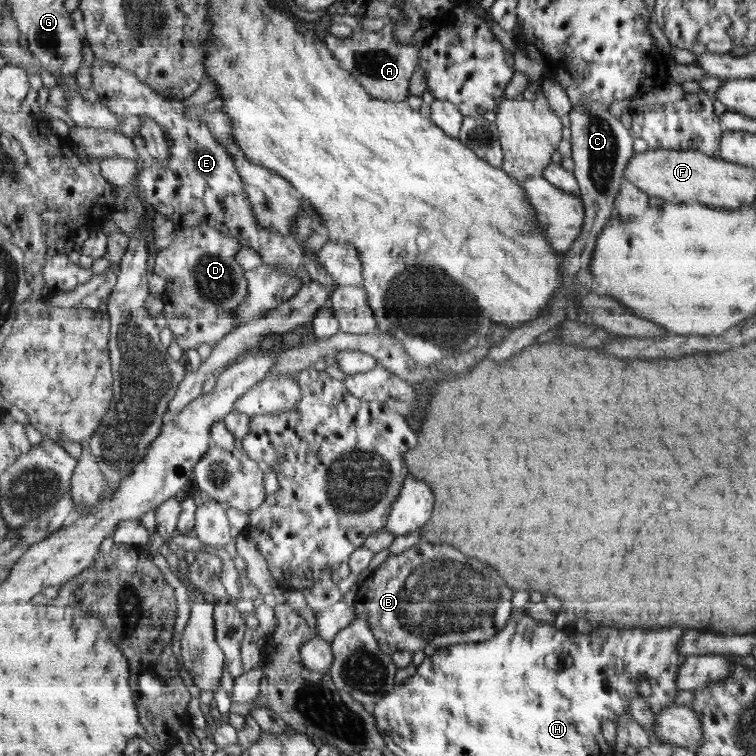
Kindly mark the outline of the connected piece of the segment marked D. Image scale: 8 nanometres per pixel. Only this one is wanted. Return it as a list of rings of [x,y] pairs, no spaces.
[[[195,225],[180,229],[175,235],[175,240],[166,249],[158,251],[154,260],[154,272],[166,281],[163,314],[171,335],[181,349],[197,350],[201,344],[216,347],[225,335],[235,332],[237,327],[245,323],[236,318],[236,314],[239,313],[236,310],[244,303],[248,293],[248,282],[244,275],[246,270],[236,259],[236,254],[242,248],[242,244],[236,238],[223,234],[213,226]]]

